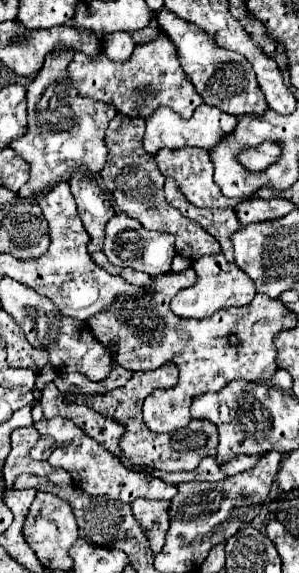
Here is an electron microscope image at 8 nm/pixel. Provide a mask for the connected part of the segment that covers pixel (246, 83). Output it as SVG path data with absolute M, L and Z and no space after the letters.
M179 19L179 29L163 29L163 31L175 43L177 55L179 55L179 61L181 61L185 73L189 75L191 83L195 85L197 93L203 97L203 101L207 105L215 105L235 117L261 115L269 109L265 103L265 97L257 85L253 69L241 53L221 49L203 29L199 29L197 25L189 23L189 21L183 21L183 19Z

